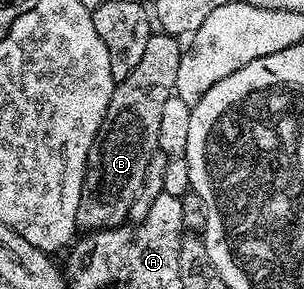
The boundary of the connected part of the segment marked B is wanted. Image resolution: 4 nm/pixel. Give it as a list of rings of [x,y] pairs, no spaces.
[[[152,33],[141,61],[121,81],[115,85],[107,116],[103,119],[103,127],[99,137],[91,147],[85,169],[85,181],[81,185],[81,205],[77,205],[77,228],[84,232],[100,231],[110,227],[122,227],[128,222],[129,205],[133,205],[133,197],[141,193],[141,181],[145,181],[145,169],[156,158],[159,151],[157,133],[161,130],[161,109],[165,101],[175,94],[177,81],[177,65],[181,65],[184,48],[179,47],[180,40],[173,35]]]

